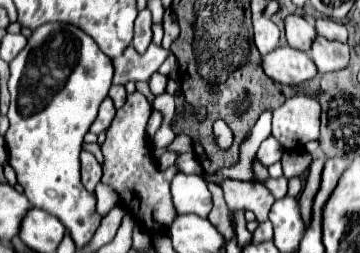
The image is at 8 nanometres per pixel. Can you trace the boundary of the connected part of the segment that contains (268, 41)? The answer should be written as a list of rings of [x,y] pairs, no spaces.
[[[260,17],[254,21],[254,45],[260,51],[260,55],[270,53],[270,49],[278,45],[278,39],[280,39],[280,31],[270,19]]]

